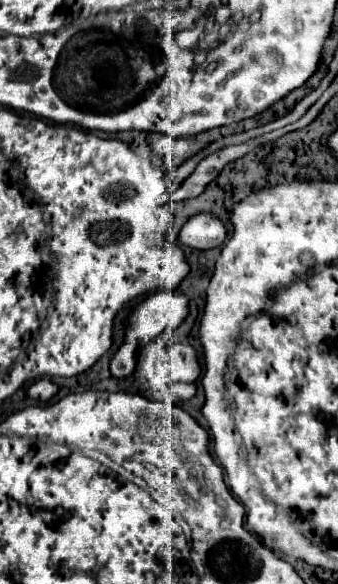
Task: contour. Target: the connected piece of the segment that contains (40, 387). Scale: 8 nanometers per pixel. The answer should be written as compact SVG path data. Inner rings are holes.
M37 379L27 387L27 395L37 401L49 401L57 393L57 385L45 379Z

